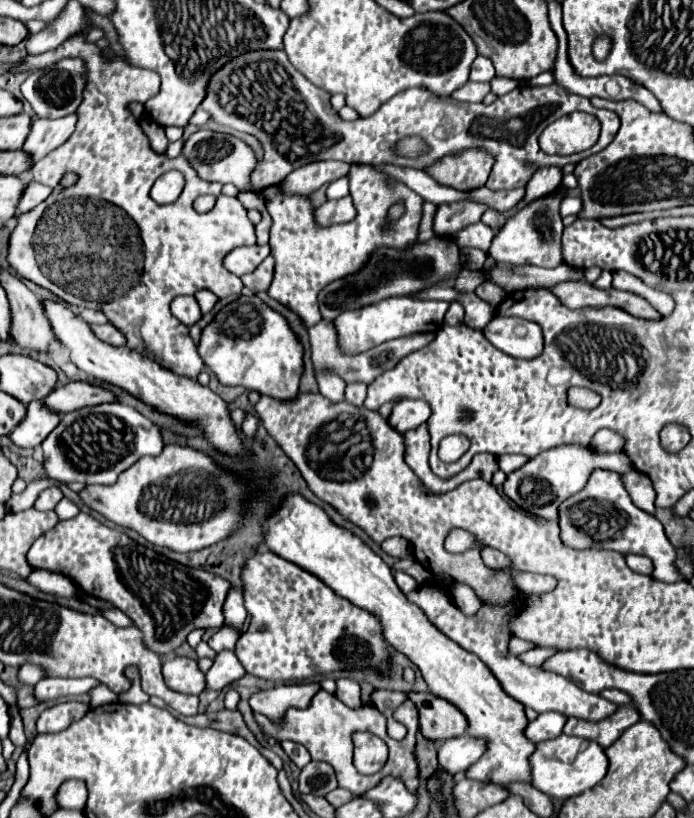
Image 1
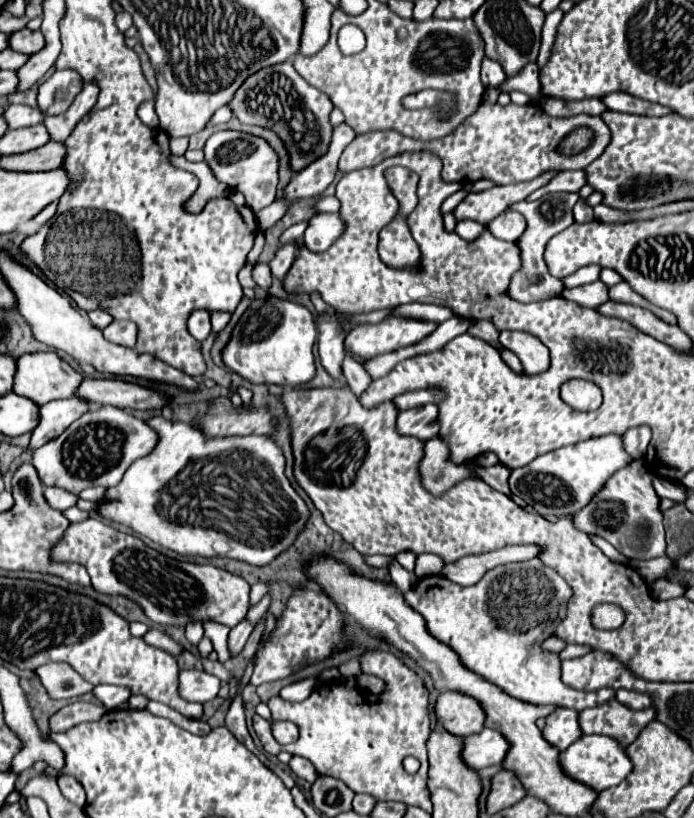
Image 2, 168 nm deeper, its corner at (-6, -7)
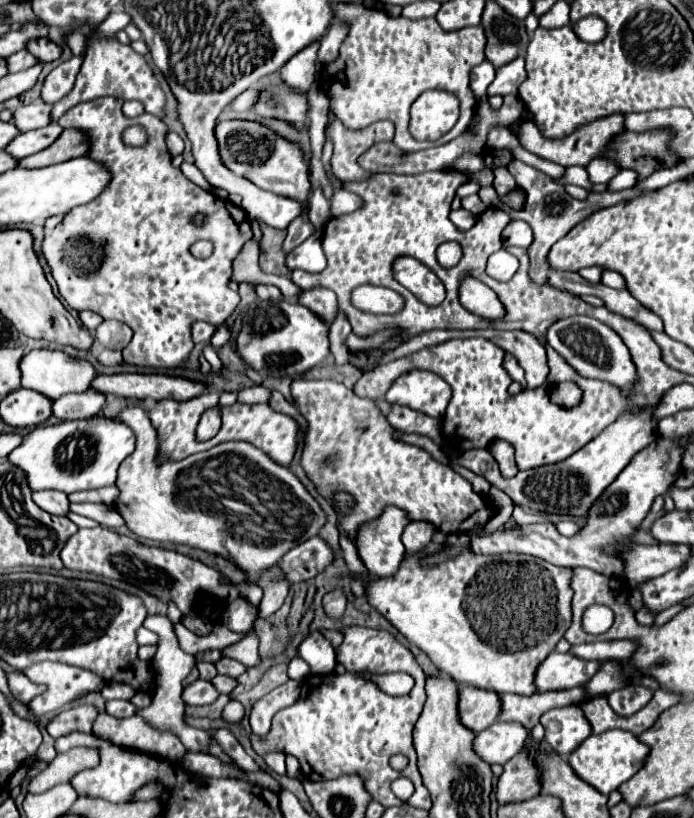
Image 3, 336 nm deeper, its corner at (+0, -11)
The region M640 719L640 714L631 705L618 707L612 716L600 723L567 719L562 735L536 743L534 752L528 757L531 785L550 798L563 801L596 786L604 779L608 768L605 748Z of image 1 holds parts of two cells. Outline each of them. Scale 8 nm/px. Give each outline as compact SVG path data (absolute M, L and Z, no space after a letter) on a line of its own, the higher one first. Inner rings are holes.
M631 705L618 707L618 710L600 723L587 723L585 720L567 719L563 733L595 741L596 745L608 748L627 728L637 724L640 714Z
M562 735L543 740L535 745L535 750L528 757L531 773L531 785L544 792L552 799L566 801L599 784L608 768L605 748L595 741L577 736Z

